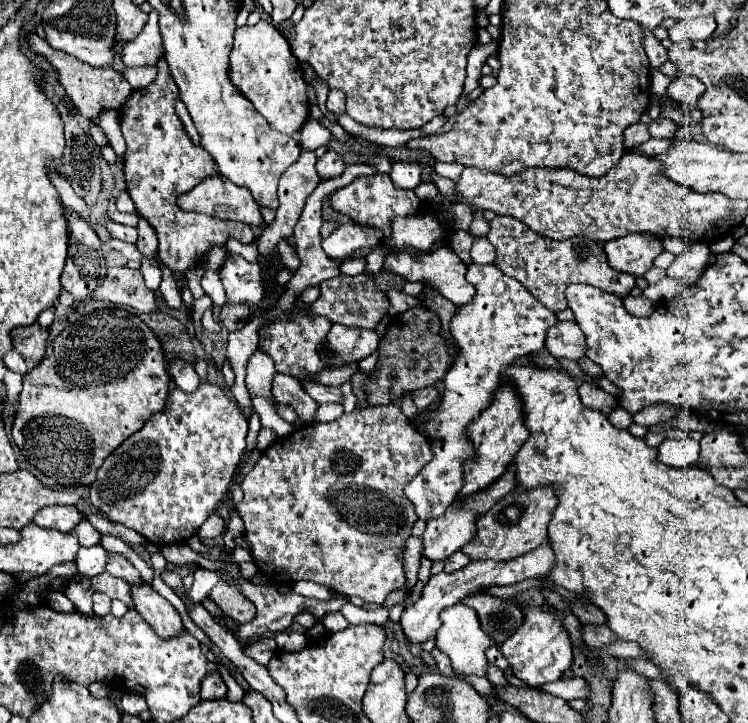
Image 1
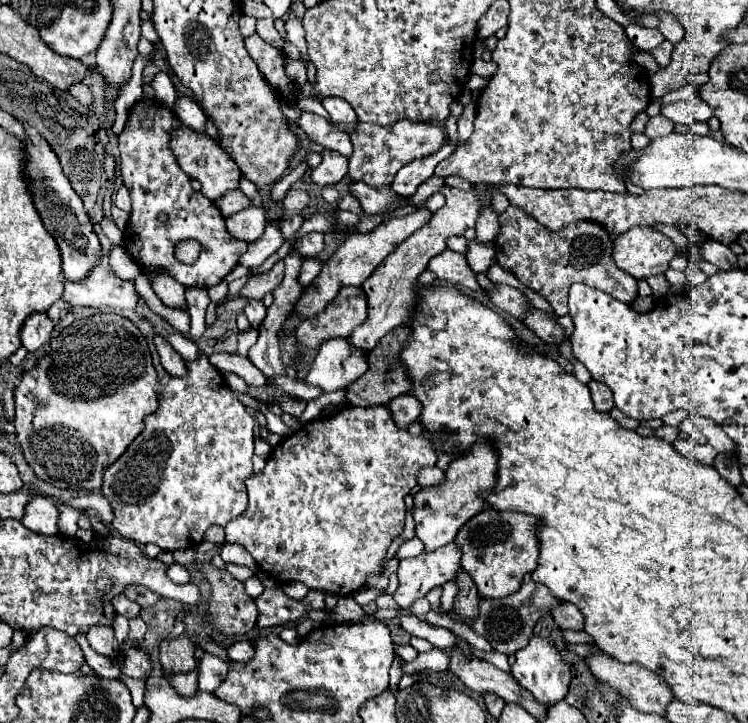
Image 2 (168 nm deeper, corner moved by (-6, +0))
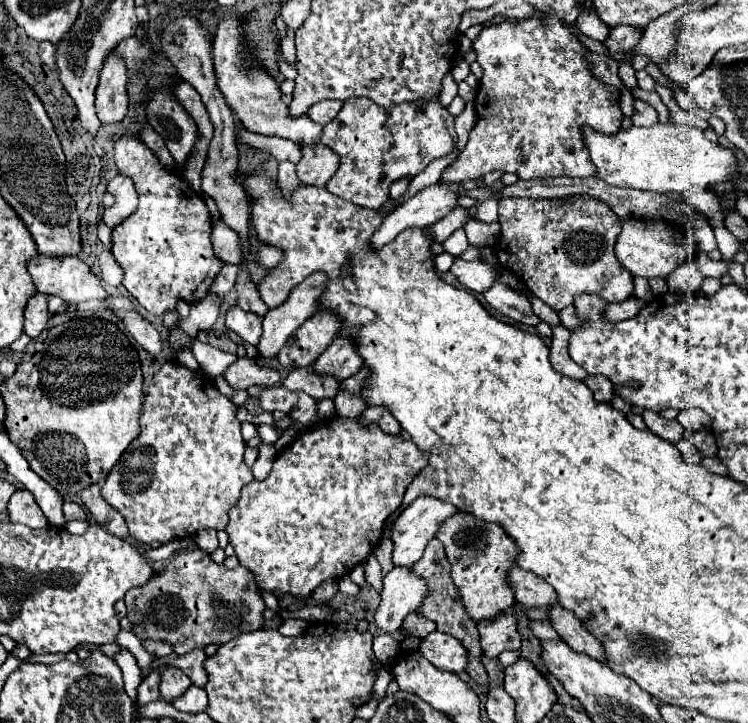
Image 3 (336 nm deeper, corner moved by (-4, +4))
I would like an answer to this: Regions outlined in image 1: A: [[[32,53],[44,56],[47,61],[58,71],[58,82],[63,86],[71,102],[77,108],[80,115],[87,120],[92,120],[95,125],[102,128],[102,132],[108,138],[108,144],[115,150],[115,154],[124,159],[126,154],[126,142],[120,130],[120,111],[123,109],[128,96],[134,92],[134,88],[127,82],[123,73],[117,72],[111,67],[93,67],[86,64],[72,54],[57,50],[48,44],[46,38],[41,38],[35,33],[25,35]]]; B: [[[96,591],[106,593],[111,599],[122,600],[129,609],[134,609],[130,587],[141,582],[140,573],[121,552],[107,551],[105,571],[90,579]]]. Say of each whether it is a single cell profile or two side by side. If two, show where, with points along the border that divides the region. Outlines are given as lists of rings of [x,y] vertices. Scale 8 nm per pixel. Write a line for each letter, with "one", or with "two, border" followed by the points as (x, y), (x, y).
A: two, border (119, 111), (114, 108), (105, 108), (91, 119)
B: two, border (105, 571), (123, 578), (131, 585)

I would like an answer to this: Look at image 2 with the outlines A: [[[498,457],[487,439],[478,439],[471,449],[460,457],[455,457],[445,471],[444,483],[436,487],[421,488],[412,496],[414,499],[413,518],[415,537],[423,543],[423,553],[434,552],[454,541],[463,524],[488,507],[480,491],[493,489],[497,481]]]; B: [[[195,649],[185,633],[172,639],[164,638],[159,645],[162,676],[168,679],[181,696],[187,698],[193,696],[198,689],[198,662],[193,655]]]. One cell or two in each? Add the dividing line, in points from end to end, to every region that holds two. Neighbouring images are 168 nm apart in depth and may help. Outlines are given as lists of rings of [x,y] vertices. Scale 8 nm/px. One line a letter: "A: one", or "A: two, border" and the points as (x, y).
A: one
B: two, border (195, 670), (174, 673), (167, 678)

